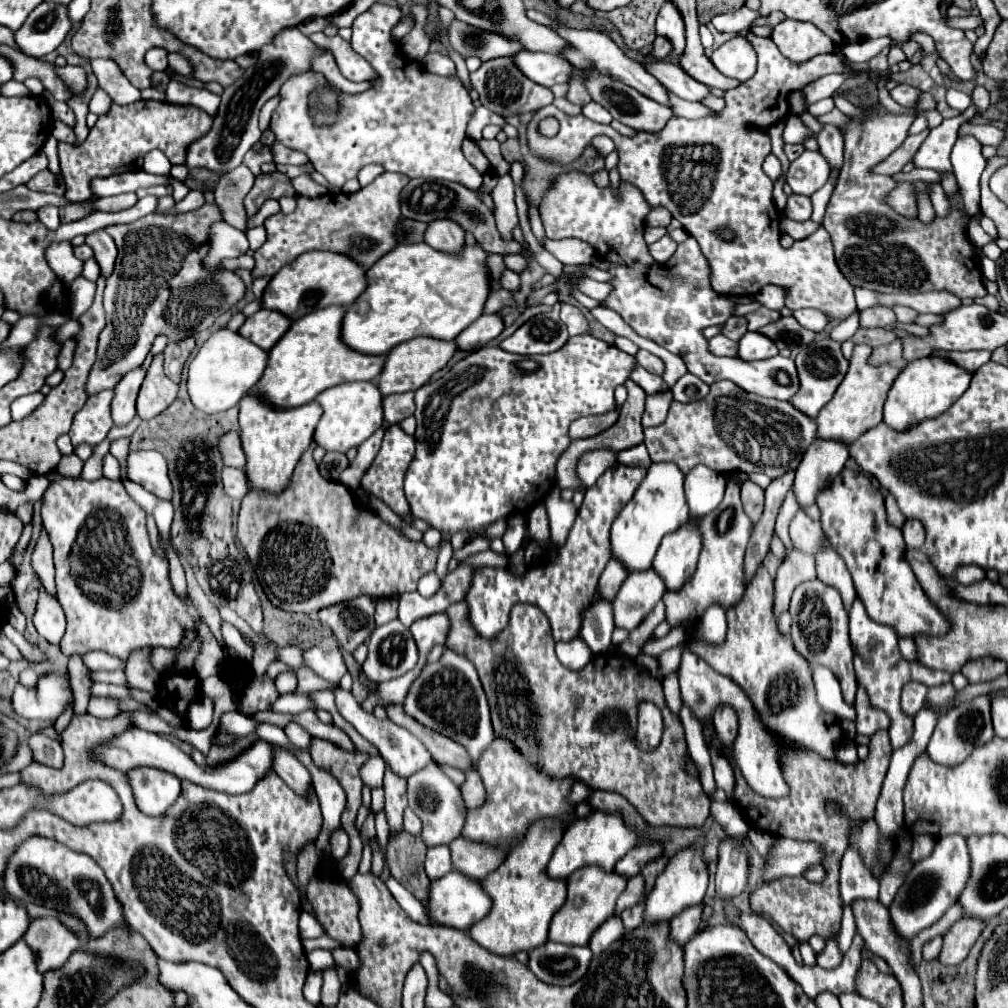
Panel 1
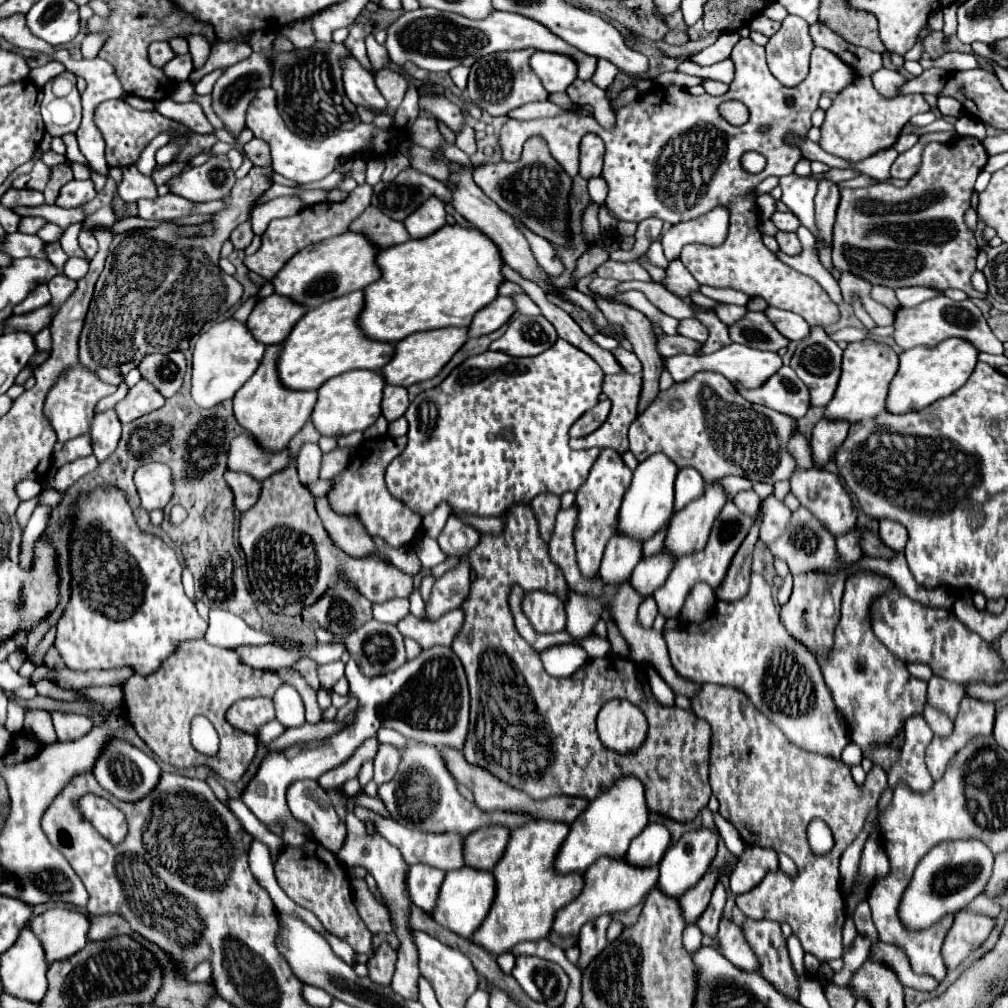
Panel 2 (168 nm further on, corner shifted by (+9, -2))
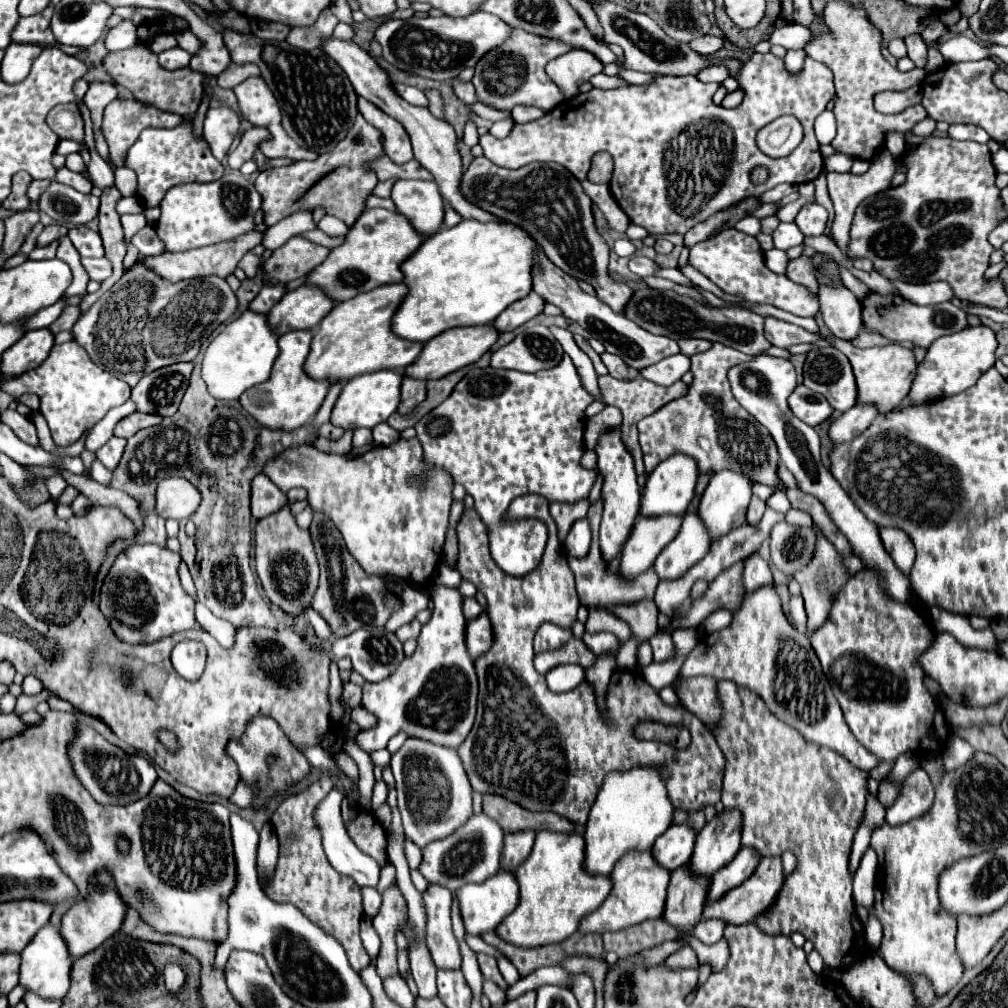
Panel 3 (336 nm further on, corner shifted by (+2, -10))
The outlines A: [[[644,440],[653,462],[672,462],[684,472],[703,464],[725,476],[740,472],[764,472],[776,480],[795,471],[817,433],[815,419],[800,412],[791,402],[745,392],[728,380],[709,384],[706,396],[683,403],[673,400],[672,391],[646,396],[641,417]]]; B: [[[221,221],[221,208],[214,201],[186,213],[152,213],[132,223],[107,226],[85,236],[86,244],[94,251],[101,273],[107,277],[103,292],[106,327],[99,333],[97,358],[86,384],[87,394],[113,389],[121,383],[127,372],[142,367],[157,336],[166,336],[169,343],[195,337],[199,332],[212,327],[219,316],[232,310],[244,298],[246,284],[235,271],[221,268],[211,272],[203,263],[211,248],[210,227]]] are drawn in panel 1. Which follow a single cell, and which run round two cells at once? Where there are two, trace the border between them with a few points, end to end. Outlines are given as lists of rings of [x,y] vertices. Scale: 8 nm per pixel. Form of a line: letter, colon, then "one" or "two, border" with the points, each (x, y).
A: two, border (673, 400), (661, 423), (643, 428)
B: two, border (105, 228), (105, 231), (113, 239), (116, 247), (113, 267), (106, 276)

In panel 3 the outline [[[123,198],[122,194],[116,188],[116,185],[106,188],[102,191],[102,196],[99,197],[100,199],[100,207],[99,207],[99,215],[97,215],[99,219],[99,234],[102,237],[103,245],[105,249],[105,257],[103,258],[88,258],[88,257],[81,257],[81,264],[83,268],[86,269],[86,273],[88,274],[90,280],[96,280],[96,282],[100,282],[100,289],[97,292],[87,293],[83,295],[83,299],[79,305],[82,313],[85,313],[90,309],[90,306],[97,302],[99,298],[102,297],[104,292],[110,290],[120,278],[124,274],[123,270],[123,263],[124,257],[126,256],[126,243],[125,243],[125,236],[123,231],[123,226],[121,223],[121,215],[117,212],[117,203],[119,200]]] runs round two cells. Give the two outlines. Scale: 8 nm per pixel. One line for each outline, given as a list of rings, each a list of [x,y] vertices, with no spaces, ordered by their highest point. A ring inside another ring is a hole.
[[[116,185],[102,191],[100,199],[99,215],[99,234],[102,237],[105,249],[105,257],[112,263],[113,273],[101,282],[97,292],[83,295],[79,305],[82,313],[90,309],[90,306],[102,297],[104,292],[110,290],[124,274],[123,263],[126,256],[126,243],[121,223],[121,215],[117,212],[117,203],[123,198],[116,188]]]
[[[81,257],[81,264],[90,280],[96,282],[104,282],[113,273],[112,263],[106,257],[97,259]]]

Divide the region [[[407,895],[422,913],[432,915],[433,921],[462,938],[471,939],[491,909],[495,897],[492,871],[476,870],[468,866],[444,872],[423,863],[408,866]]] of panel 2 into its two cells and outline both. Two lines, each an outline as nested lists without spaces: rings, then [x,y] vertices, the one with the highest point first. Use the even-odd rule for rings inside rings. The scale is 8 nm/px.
[[[423,863],[408,866],[407,895],[422,913],[432,915],[446,872]]]
[[[463,865],[463,868],[446,873],[432,912],[433,921],[462,938],[471,939],[489,913],[494,897],[495,880],[492,871],[476,870]]]

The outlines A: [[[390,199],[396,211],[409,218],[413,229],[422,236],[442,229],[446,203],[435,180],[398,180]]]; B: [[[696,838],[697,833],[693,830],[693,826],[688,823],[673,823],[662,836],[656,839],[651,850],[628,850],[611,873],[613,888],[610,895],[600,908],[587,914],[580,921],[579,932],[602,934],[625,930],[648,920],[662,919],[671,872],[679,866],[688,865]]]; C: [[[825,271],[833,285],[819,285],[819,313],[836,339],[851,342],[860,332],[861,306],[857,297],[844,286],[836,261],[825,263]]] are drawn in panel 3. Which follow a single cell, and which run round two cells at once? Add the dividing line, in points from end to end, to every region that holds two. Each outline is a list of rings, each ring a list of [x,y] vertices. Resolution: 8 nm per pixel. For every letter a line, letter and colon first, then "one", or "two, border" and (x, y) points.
A: one
B: two, border (651, 850), (655, 860), (670, 873)
C: one

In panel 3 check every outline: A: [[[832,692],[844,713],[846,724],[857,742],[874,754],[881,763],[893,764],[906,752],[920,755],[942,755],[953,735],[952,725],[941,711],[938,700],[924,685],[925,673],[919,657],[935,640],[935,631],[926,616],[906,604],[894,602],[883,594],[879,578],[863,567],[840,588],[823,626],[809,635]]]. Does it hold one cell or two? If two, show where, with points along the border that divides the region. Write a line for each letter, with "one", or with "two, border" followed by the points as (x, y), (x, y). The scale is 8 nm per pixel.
A: one

